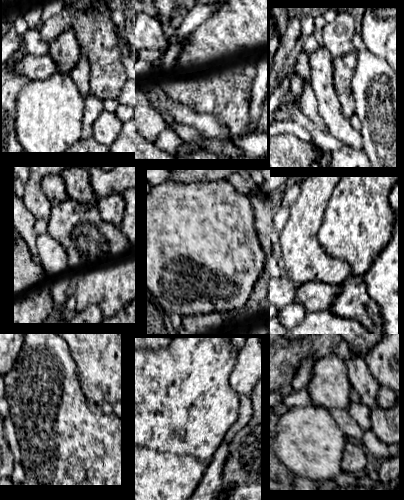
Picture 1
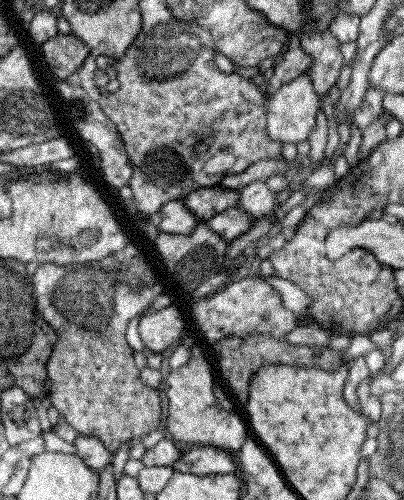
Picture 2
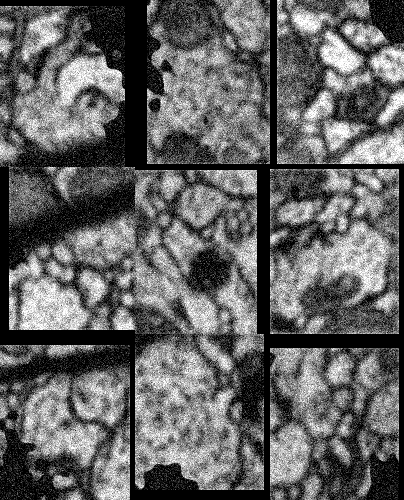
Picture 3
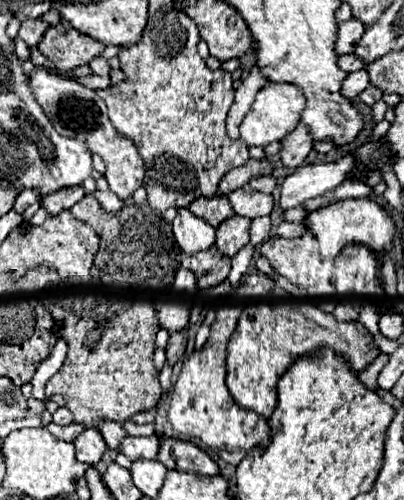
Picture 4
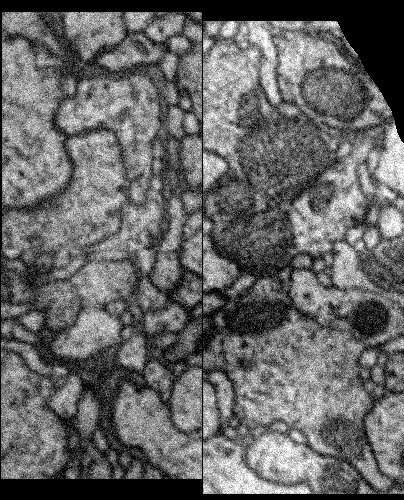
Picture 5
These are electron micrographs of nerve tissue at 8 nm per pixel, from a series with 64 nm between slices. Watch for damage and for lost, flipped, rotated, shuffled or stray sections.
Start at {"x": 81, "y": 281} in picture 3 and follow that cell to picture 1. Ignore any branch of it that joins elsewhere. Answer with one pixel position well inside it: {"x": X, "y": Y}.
{"x": 66, "y": 49}

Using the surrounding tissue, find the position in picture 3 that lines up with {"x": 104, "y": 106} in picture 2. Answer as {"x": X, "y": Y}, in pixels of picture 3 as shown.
{"x": 236, "y": 257}

